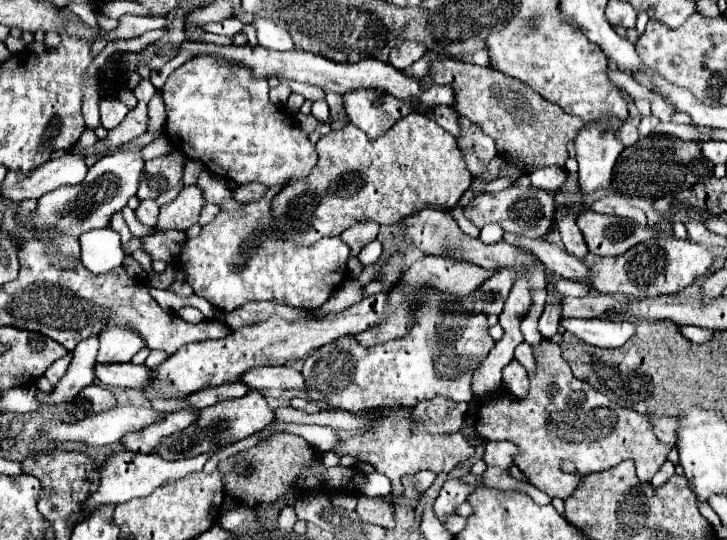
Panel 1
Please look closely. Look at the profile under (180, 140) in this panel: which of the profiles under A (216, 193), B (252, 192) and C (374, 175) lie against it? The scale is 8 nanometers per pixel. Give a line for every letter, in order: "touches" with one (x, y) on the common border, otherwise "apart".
A: touches (215, 175)
B: touches (257, 182)
C: touches (310, 172)

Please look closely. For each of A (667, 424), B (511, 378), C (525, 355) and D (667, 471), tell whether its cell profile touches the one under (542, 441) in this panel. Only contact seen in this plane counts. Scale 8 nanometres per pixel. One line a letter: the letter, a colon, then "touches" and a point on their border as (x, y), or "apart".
A: touches (656, 434)
B: touches (528, 390)
C: touches (535, 361)
D: touches (658, 469)

